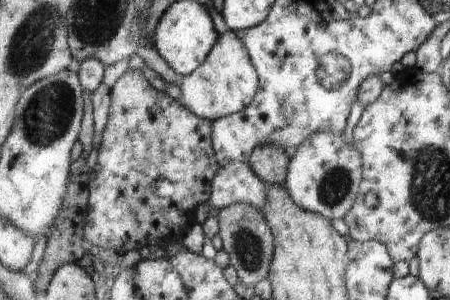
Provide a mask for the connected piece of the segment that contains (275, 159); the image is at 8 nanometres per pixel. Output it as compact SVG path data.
M261 145L252 153L248 165L266 186L273 183L283 186L288 177L291 156L281 145Z

